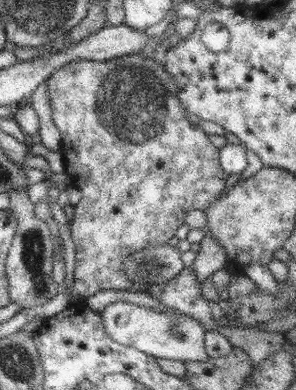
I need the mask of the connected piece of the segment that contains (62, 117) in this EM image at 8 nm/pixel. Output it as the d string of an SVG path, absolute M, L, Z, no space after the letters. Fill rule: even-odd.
M140 53L133 55L122 55L116 62L93 61L80 59L67 63L61 69L57 69L51 77L47 79L49 104L51 104L51 117L57 126L61 136L60 152L64 157L65 173L70 177L69 183L81 189L83 195L80 201L74 205L74 219L70 225L71 237L76 247L76 266L74 270L73 289L83 299L103 291L103 289L117 289L117 291L148 291L147 282L133 283L126 274L126 261L134 252L143 253L147 248L153 248L168 244L169 240L176 234L177 229L184 224L186 213L191 210L203 210L216 199L221 197L225 189L225 181L229 175L219 163L220 150L217 149L202 129L187 119L181 101L179 100L177 84L173 76L165 71L164 66L160 66L152 58L144 58Z

